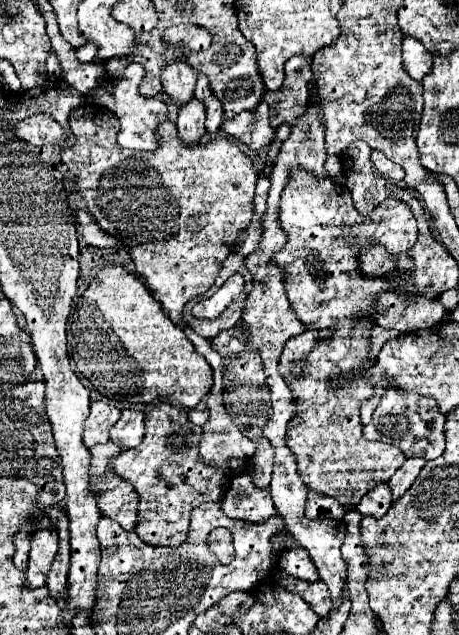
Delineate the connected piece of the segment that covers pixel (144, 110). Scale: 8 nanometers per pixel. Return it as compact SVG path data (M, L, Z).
M131 63L125 68L120 78L114 78L109 82L107 75L107 82L105 82L103 90L95 90L93 96L99 98L101 106L105 106L117 114L117 118L121 122L121 132L117 136L117 142L121 142L123 148L153 152L153 150L157 150L157 146L161 146L161 138L157 138L157 126L165 120L169 120L169 110L161 98L143 98L139 94L137 86L143 80L143 76L145 76L143 66Z

